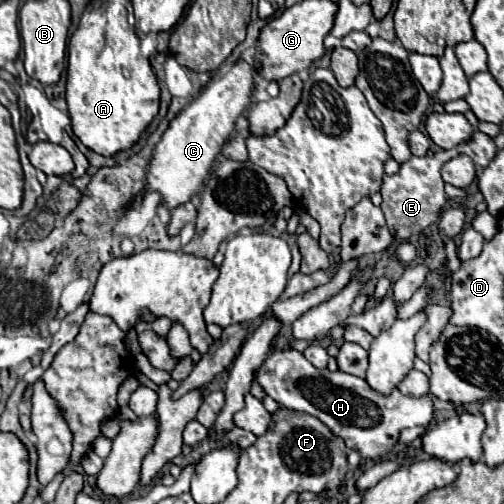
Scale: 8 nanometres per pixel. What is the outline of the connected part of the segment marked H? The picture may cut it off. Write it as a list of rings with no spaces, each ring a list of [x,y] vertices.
[[[277,349],[259,367],[257,381],[263,391],[287,409],[299,409],[319,417],[337,437],[343,437],[349,449],[357,449],[363,459],[387,455],[395,445],[399,431],[405,427],[427,427],[433,419],[433,405],[429,397],[409,397],[399,389],[383,397],[375,393],[365,379],[347,373],[331,373],[329,369],[315,369],[303,353],[295,349]]]

